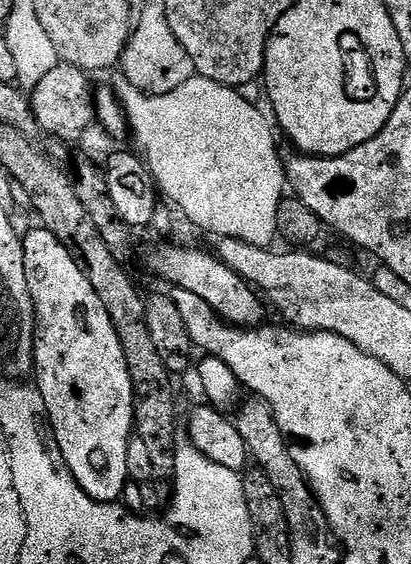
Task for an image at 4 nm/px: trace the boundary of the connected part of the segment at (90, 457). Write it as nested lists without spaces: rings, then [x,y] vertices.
[[[35,228],[30,235],[22,238],[22,247],[24,248],[24,272],[28,276],[28,292],[30,298],[34,301],[34,372],[36,385],[40,396],[44,396],[46,405],[46,414],[50,417],[50,426],[54,430],[54,439],[56,444],[60,444],[60,452],[80,488],[88,492],[88,496],[97,502],[118,502],[121,499],[122,489],[128,486],[128,444],[134,434],[134,389],[132,380],[128,372],[128,364],[124,360],[124,348],[120,348],[120,336],[116,336],[116,328],[112,328],[112,320],[100,304],[100,296],[96,296],[92,284],[88,284],[88,276],[76,264],[74,255],[52,236],[52,232]]]

